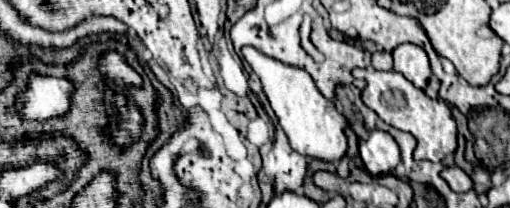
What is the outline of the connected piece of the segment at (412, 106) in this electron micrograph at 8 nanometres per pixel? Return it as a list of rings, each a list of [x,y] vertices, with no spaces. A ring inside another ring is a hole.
[[[372,67],[354,69],[354,77],[366,79],[366,89],[362,91],[362,101],[370,107],[384,123],[408,131],[416,137],[418,145],[414,149],[414,159],[428,159],[428,161],[442,161],[448,153],[456,149],[456,121],[442,99],[430,99],[422,89],[416,89],[404,75],[396,71],[374,71]]]

